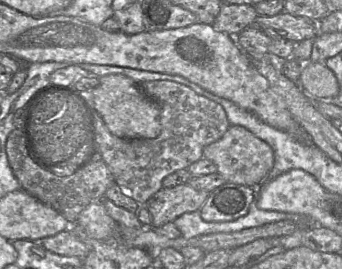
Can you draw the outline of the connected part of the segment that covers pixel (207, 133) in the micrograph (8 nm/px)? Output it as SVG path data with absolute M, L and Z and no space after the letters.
M169 80L145 81L140 84L143 92L160 107L161 132L155 138L122 138L115 136L106 126L100 114L91 105L94 119L99 156L109 167L114 183L117 183L140 205L146 205L148 200L163 188L165 177L180 169L188 167L203 158L204 148L222 138L230 127L230 122L224 108L213 100L199 95L190 87Z

